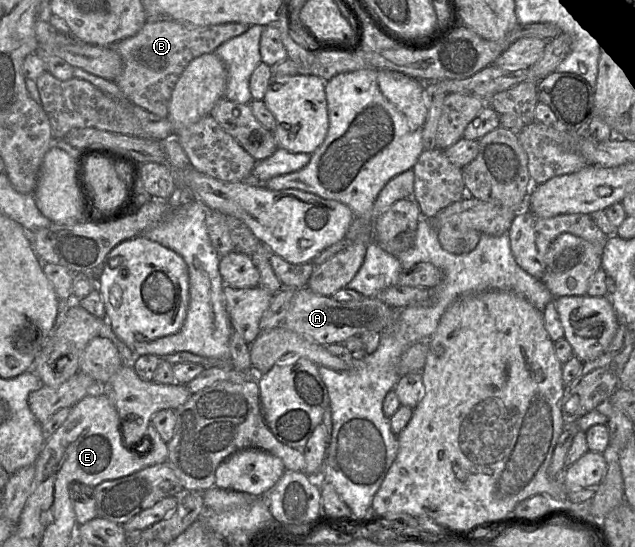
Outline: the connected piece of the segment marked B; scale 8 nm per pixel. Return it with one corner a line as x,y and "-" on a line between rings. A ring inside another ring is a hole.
147,16
145,25
136,35
113,45
123,62
122,72
114,81
133,104
159,117
168,117
173,88
187,65
203,54
215,52
229,39
245,33
250,26
238,22
199,26

